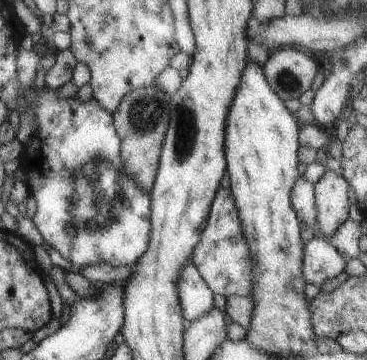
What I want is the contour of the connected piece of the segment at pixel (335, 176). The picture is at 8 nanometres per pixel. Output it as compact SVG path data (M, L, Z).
M326 167L326 172L321 176L321 179L314 183L314 194L318 230L321 237L329 239L349 219L349 185L341 174Z

